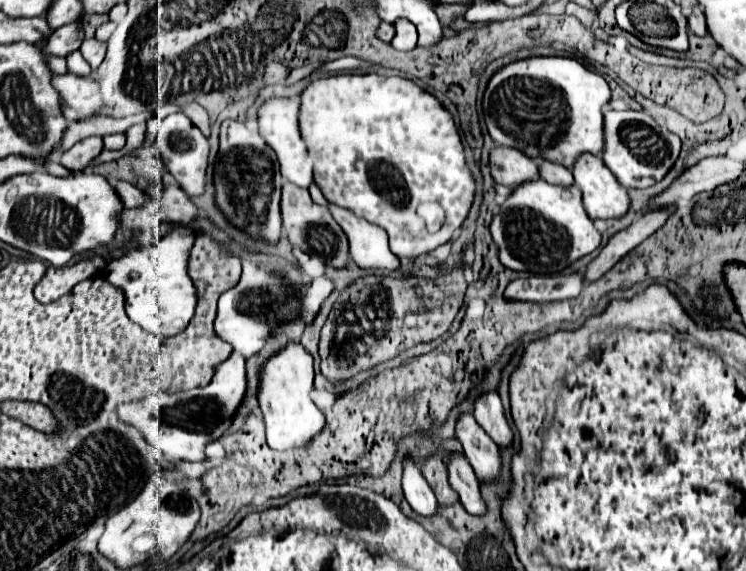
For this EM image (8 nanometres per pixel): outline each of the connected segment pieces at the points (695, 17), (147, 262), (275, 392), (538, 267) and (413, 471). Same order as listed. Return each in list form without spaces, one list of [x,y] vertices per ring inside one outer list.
[[[697,5],[693,9],[693,15],[689,17],[689,31],[697,37],[705,37],[707,35],[707,23],[705,23],[705,13],[703,9]]]
[[[175,229],[155,245],[133,249],[107,265],[107,283],[119,287],[125,293],[129,317],[145,331],[171,337],[187,329],[189,321],[193,319],[197,309],[197,289],[187,273],[193,243],[195,233],[191,229]]]
[[[289,345],[263,365],[259,405],[267,425],[267,443],[275,451],[307,449],[311,441],[327,427],[323,413],[311,399],[313,359],[301,345]]]
[[[543,179],[525,183],[507,197],[491,223],[491,235],[507,269],[543,277],[563,273],[571,263],[601,247],[601,233],[583,207],[579,187],[555,187]]]
[[[405,461],[403,493],[405,493],[405,499],[409,501],[409,505],[413,507],[415,513],[419,513],[423,517],[437,515],[439,503],[435,499],[435,493],[431,491],[425,477],[421,475],[421,471],[411,461]]]

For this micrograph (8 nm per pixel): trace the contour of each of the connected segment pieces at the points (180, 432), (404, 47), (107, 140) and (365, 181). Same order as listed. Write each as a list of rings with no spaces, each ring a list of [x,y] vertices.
[[[233,353],[217,369],[207,387],[181,391],[175,395],[151,395],[135,403],[119,405],[117,413],[125,423],[135,425],[151,445],[173,461],[205,461],[205,447],[231,431],[233,417],[247,393],[247,357]]]
[[[399,19],[395,23],[395,37],[391,41],[391,45],[397,51],[411,51],[417,45],[417,29],[413,23],[407,23],[407,19]]]
[[[115,133],[115,135],[103,137],[103,143],[105,143],[105,149],[123,149],[125,139],[127,139],[125,133]]]
[[[331,75],[315,79],[303,91],[299,119],[313,159],[315,183],[327,201],[383,227],[389,235],[391,251],[403,263],[449,243],[453,233],[461,229],[475,201],[475,177],[467,167],[453,115],[437,97],[405,77]]]

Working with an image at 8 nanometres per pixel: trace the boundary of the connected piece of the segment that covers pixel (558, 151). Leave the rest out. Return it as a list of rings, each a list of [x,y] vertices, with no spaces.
[[[533,57],[511,63],[497,71],[485,91],[483,111],[485,123],[491,139],[499,147],[513,147],[523,151],[533,159],[547,159],[551,163],[559,163],[567,169],[575,165],[579,155],[591,153],[601,155],[605,149],[605,129],[603,129],[603,111],[611,101],[611,89],[607,81],[589,71],[573,57]]]

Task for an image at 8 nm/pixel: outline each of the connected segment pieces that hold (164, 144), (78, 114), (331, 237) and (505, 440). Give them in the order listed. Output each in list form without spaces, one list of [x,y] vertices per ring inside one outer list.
[[[185,113],[167,115],[161,121],[161,127],[157,131],[153,147],[161,153],[161,159],[167,167],[167,171],[177,179],[177,183],[181,185],[181,189],[187,195],[199,197],[205,193],[205,175],[207,175],[207,165],[209,165],[209,143]]]
[[[55,75],[55,89],[63,95],[67,121],[81,121],[101,115],[105,107],[105,97],[101,83],[91,77],[79,75]]]
[[[293,183],[283,185],[283,197],[281,197],[281,215],[283,215],[283,227],[287,229],[291,245],[299,247],[301,251],[313,255],[313,251],[329,265],[335,269],[345,269],[351,261],[349,257],[349,241],[339,227],[339,223],[333,219],[329,209],[317,205],[311,201],[307,189],[299,189]]]
[[[497,393],[483,395],[475,401],[475,419],[501,449],[509,449],[513,445],[513,431]]]

